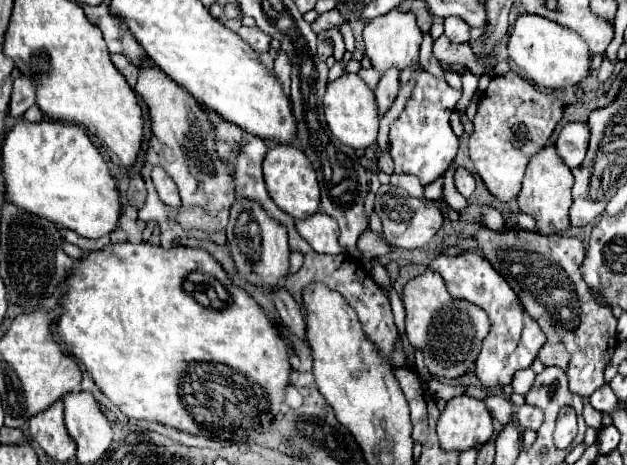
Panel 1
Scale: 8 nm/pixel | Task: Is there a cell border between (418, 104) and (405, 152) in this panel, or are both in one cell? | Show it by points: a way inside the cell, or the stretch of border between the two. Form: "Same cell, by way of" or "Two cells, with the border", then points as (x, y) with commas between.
Same cell, by way of (407, 150)

